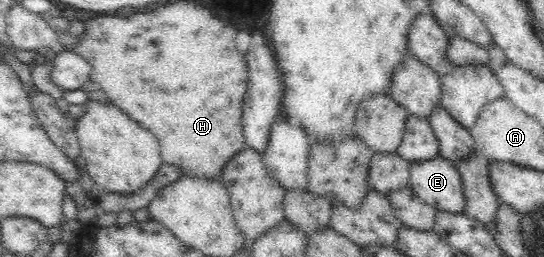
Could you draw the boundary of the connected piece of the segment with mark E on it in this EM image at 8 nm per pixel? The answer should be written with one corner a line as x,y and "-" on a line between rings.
440,154
422,163
411,163
409,184
417,198
437,211
463,213
465,210
460,172

